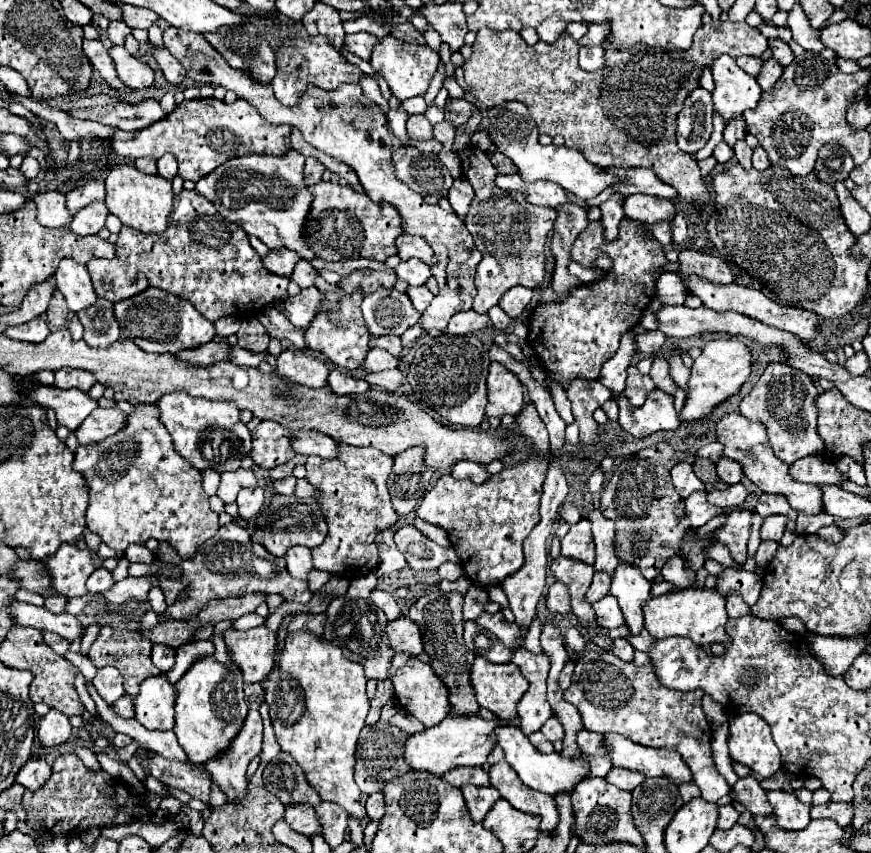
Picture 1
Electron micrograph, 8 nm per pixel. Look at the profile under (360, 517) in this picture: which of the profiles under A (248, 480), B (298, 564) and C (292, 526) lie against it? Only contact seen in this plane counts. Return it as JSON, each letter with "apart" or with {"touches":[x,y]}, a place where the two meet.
{"A":"apart","B":{"touches":[311,559]},"C":{"touches":[324,520]}}

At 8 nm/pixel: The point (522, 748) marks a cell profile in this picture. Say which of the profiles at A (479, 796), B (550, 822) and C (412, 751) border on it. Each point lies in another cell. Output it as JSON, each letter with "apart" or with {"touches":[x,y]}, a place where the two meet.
{"A":"apart","B":{"touches":[524,783]},"C":{"touches":[502,725]}}

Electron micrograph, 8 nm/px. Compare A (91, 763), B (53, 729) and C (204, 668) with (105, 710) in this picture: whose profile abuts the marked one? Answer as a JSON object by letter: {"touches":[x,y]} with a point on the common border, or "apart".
{"A":"apart","B":"apart","C":{"touches":[180,744]}}

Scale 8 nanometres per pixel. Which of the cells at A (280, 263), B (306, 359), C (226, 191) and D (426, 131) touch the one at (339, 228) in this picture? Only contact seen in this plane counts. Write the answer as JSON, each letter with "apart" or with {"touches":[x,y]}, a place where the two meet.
{"A":"apart","B":"apart","C":{"touches":[306,221]},"D":"apart"}

